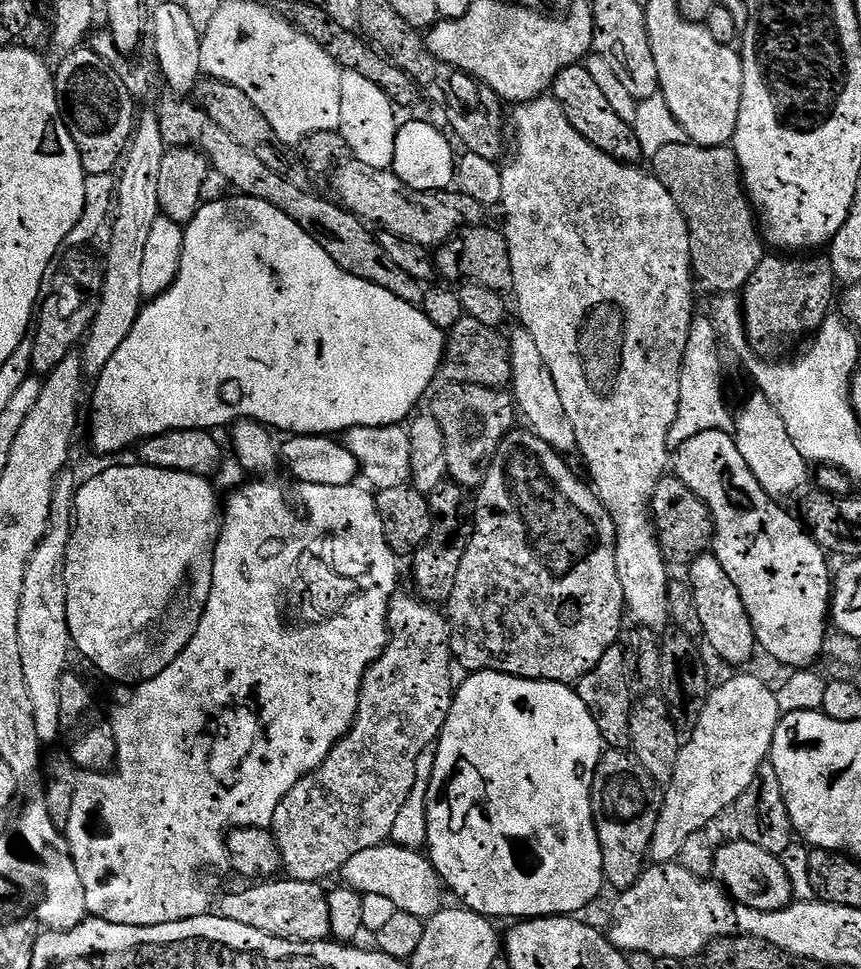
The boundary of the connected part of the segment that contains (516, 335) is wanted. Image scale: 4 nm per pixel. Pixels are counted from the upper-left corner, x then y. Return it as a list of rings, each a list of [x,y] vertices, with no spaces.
[[[516,326],[512,336],[510,332],[507,341],[512,359],[510,392],[514,397],[514,403],[523,423],[535,436],[545,440],[555,452],[561,454],[575,453],[577,447],[574,438],[574,426],[566,414],[566,409],[562,406],[562,398],[558,394],[558,386],[554,386],[554,378],[550,378],[550,366],[546,366],[542,353],[539,352],[537,344],[534,343],[534,338],[530,338],[530,334],[523,326]]]

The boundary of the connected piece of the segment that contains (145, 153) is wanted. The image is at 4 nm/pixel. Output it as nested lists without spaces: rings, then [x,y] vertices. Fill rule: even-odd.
[[[141,111],[118,172],[114,215],[110,220],[112,237],[108,240],[108,260],[106,256],[103,261],[104,285],[98,302],[98,314],[94,314],[94,322],[82,341],[84,371],[92,378],[100,375],[106,362],[114,358],[114,350],[118,350],[118,346],[126,342],[126,334],[130,334],[146,300],[142,294],[142,257],[146,251],[150,226],[154,226],[157,217],[162,214],[158,202],[158,174],[165,151],[166,145],[155,111]]]

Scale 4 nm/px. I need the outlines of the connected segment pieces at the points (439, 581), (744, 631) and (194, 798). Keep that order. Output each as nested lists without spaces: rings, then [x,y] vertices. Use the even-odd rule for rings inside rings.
[[[451,482],[442,483],[432,492],[427,493],[428,510],[432,515],[430,534],[411,557],[411,560],[413,559],[412,580],[416,583],[415,595],[437,606],[447,605],[450,594],[454,590],[454,578],[458,576],[458,566],[462,566],[462,554],[466,554],[469,533],[466,531],[466,516],[464,520],[464,496],[466,496],[465,489]]]
[[[705,554],[693,560],[687,565],[686,572],[686,583],[692,589],[694,607],[702,622],[703,643],[708,643],[728,664],[746,663],[758,652],[758,645],[750,614],[746,610],[746,602],[742,602],[742,594],[738,594],[738,586],[730,582],[730,574],[722,570],[722,562],[718,562],[714,554]]]
[[[252,482],[241,492],[236,492],[222,504],[222,519],[219,521],[220,534],[216,537],[216,549],[212,555],[214,570],[210,598],[206,610],[202,614],[202,622],[198,630],[194,630],[194,638],[154,678],[135,686],[120,686],[115,690],[116,705],[110,708],[110,719],[114,738],[116,739],[116,763],[106,772],[84,772],[77,779],[74,790],[74,807],[70,809],[70,822],[66,829],[68,849],[74,858],[74,866],[78,866],[78,878],[82,878],[82,890],[86,890],[86,906],[88,916],[97,920],[114,922],[118,926],[162,926],[166,922],[182,922],[186,918],[205,915],[208,908],[213,907],[214,896],[208,893],[200,871],[211,864],[223,865],[226,860],[226,833],[233,828],[267,828],[271,829],[274,810],[286,798],[286,794],[306,774],[314,771],[330,754],[330,750],[347,736],[352,728],[352,720],[358,710],[360,687],[364,675],[384,647],[388,645],[388,612],[389,602],[398,590],[397,553],[391,550],[382,552],[384,564],[376,560],[376,536],[380,529],[376,524],[336,524],[336,520],[312,520],[312,508],[308,508],[308,500],[298,500],[298,507],[288,504],[284,492],[272,482]],[[290,570],[310,570],[310,578],[290,578]],[[288,580],[296,580],[300,584],[300,600],[306,622],[298,624],[290,616],[280,616],[280,594]]]

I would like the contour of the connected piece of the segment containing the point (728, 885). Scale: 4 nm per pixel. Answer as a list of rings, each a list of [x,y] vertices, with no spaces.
[[[735,838],[729,844],[719,845],[714,858],[714,876],[725,892],[736,903],[750,906],[754,910],[773,912],[782,910],[793,903],[792,880],[784,869],[781,857],[762,850],[762,846],[754,846],[754,842],[746,842],[743,838]]]

